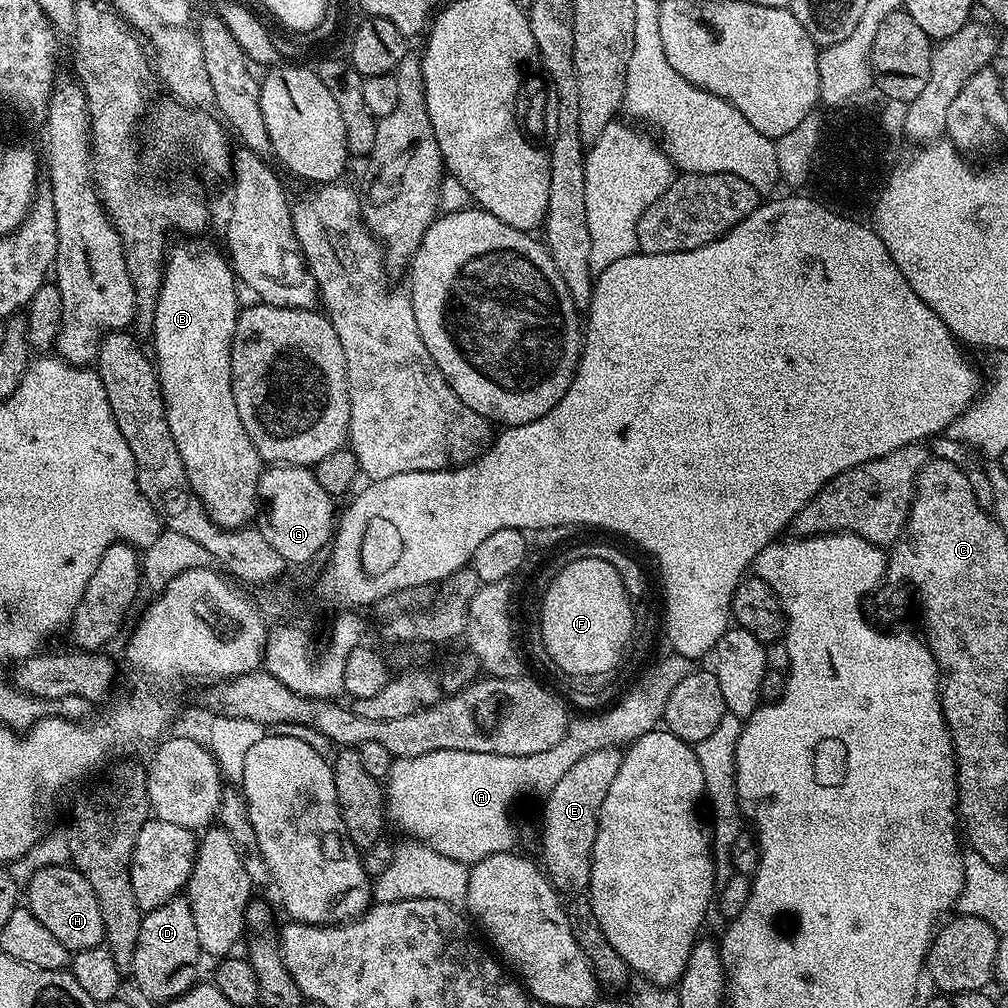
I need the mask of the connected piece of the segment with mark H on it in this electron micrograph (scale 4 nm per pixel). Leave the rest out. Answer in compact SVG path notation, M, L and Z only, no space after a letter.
M51 864L37 868L26 882L26 888L26 907L38 918L38 922L42 922L42 926L46 926L46 930L50 930L50 934L54 934L54 938L58 938L58 942L62 942L62 946L68 948L69 953L99 948L104 944L102 906L98 906L94 886L86 882L75 866Z

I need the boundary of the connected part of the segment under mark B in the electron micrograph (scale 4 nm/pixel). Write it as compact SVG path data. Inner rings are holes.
M184 238L181 239L181 244L173 243L171 245L170 251L167 253L166 259L164 261L164 281L160 283L160 293L156 299L156 310L152 314L152 319L150 321L150 327L152 327L152 344L156 347L156 352L154 351L154 363L156 365L156 375L160 378L160 389L164 395L164 405L166 406L166 422L170 422L170 434L174 434L174 443L178 446L178 454L182 454L182 466L186 466L186 478L190 482L190 486L194 490L194 494L198 494L198 498L204 503L205 510L208 511L208 517L213 520L218 527L222 529L230 528L242 528L249 523L248 520L253 519L254 513L258 508L258 501L256 498L256 491L258 490L258 482L260 481L260 474L262 471L262 461L258 450L254 450L254 442L250 442L250 434L246 434L246 426L242 426L242 418L238 418L238 406L234 406L234 390L232 389L232 339L234 338L234 330L236 329L236 318L242 307L242 301L240 301L240 296L236 293L236 288L238 289L238 281L235 272L232 271L231 263L223 251L220 252L212 244L207 244L204 238Z

